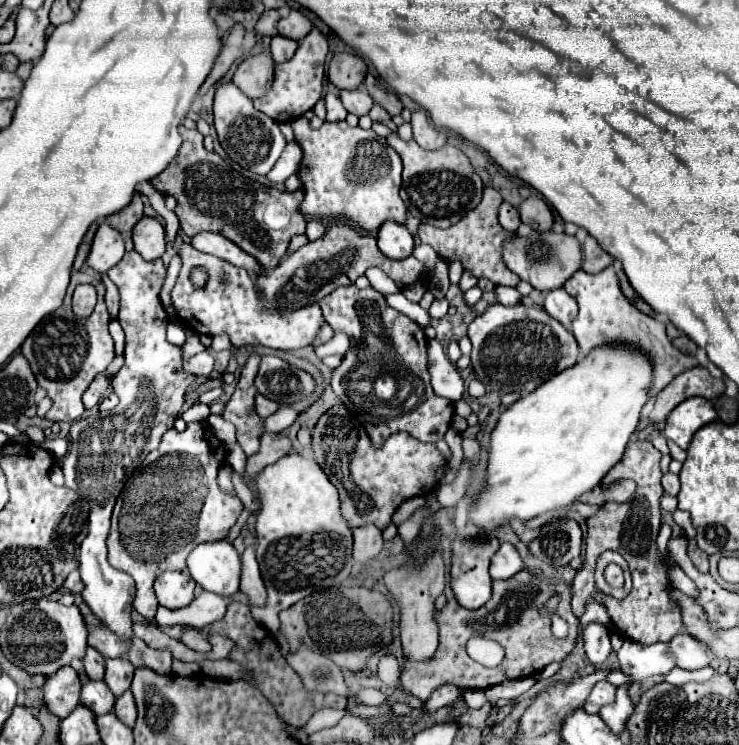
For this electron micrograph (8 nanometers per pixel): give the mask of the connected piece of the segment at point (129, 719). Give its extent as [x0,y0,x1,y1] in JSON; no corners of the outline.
[114,690,136,726]

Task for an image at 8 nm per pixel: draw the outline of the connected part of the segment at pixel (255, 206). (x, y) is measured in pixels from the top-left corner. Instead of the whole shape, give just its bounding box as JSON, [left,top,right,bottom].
[154,126,306,272]

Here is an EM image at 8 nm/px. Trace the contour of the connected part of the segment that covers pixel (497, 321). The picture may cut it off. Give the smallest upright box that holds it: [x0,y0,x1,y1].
[468,302,580,394]

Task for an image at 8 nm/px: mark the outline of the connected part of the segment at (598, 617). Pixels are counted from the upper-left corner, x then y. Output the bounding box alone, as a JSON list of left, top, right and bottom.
[580,602,610,628]

